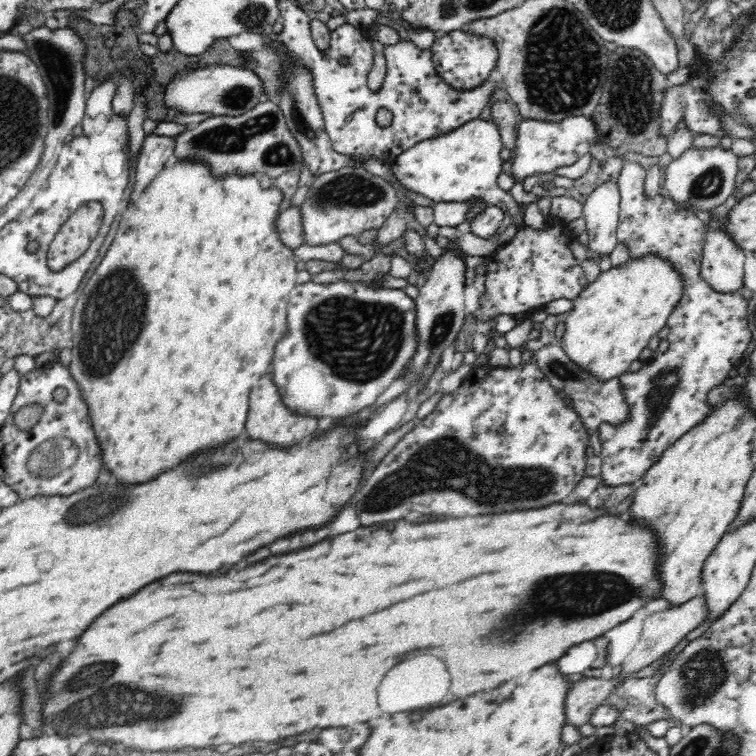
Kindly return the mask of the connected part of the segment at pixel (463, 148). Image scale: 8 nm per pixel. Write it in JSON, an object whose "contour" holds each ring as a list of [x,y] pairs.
{"contour":[[[474,119],[439,135],[419,140],[392,160],[391,174],[403,189],[438,202],[482,200],[499,207],[510,215],[512,225],[521,229],[530,204],[516,202],[512,196],[497,187],[496,177],[502,172],[500,158],[502,141],[496,126],[487,120]]]}

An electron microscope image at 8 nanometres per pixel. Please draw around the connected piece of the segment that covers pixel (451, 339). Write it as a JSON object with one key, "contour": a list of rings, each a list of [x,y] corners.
{"contour":[[[452,244],[448,252],[438,260],[431,260],[431,264],[427,270],[426,284],[419,288],[419,294],[415,299],[415,349],[408,362],[399,372],[399,378],[405,380],[410,387],[416,386],[417,392],[422,390],[424,384],[430,380],[430,376],[434,374],[436,366],[439,366],[442,352],[448,346],[452,346],[454,342],[461,343],[460,330],[465,323],[466,308],[464,307],[464,299],[462,292],[466,287],[463,282],[463,272],[466,265],[458,253],[462,253],[460,249]]]}

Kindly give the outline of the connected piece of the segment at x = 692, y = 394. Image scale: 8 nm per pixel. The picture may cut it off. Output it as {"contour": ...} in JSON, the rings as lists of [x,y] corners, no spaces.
{"contour":[[[624,155],[624,158],[629,157],[629,161],[623,166],[620,176],[617,180],[618,191],[620,191],[620,210],[618,212],[618,226],[616,230],[617,244],[623,244],[628,249],[628,255],[630,255],[630,260],[632,259],[644,259],[647,257],[658,257],[658,259],[664,259],[664,263],[668,263],[677,274],[679,274],[679,279],[682,283],[682,294],[676,303],[676,306],[671,310],[671,313],[668,315],[668,328],[670,333],[667,335],[667,341],[669,342],[669,347],[661,353],[656,353],[652,358],[644,363],[642,368],[637,372],[626,371],[618,377],[619,384],[621,385],[621,393],[623,394],[624,400],[626,401],[627,408],[630,408],[626,411],[626,418],[621,423],[600,423],[597,426],[598,438],[601,442],[601,453],[600,458],[602,461],[602,466],[600,466],[600,475],[599,478],[606,486],[620,486],[622,484],[636,484],[649,469],[652,469],[652,466],[656,465],[660,456],[663,452],[669,447],[672,446],[679,438],[682,438],[689,430],[702,424],[706,416],[711,412],[711,406],[708,405],[708,392],[712,390],[715,386],[718,386],[720,383],[723,383],[727,378],[728,372],[733,368],[737,367],[743,360],[744,350],[748,348],[750,344],[751,328],[749,327],[748,320],[748,301],[744,299],[739,292],[736,294],[720,294],[716,292],[711,286],[702,278],[701,275],[701,264],[703,258],[704,245],[706,242],[706,219],[704,216],[692,213],[688,210],[680,211],[672,201],[664,199],[664,196],[658,194],[654,199],[646,199],[644,196],[643,180],[645,179],[645,169],[639,164],[634,163],[631,155]]]}

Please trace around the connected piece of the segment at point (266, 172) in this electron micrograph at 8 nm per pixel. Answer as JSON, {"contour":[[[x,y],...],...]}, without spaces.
{"contour":[[[262,101],[255,104],[252,109],[241,115],[208,117],[196,126],[186,127],[177,135],[173,136],[173,155],[181,162],[193,162],[194,164],[205,164],[210,176],[218,180],[224,180],[228,176],[268,176],[275,179],[284,171],[302,169],[301,152],[293,134],[286,126],[285,116],[276,102]]]}

